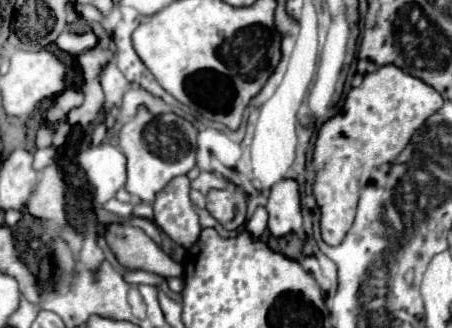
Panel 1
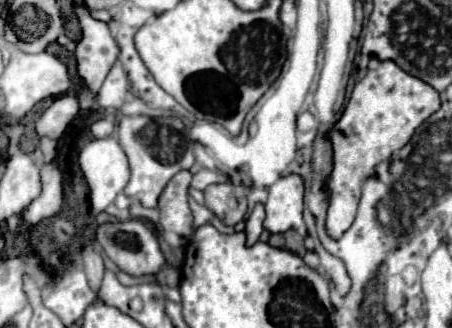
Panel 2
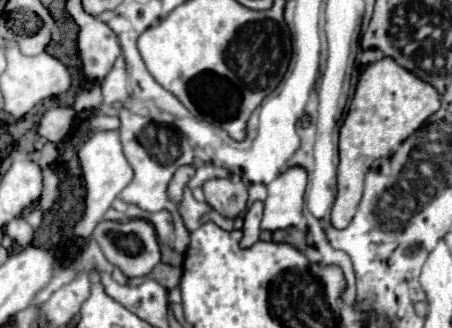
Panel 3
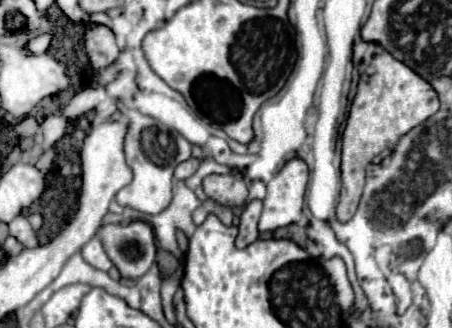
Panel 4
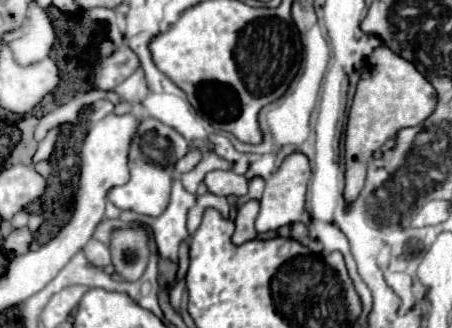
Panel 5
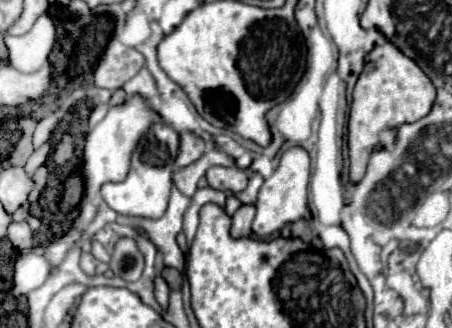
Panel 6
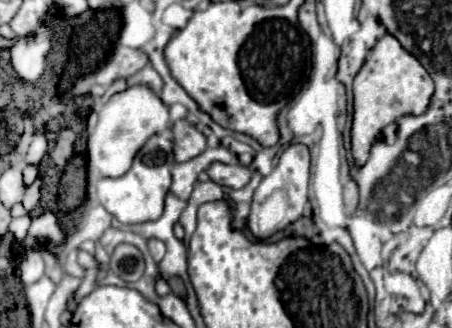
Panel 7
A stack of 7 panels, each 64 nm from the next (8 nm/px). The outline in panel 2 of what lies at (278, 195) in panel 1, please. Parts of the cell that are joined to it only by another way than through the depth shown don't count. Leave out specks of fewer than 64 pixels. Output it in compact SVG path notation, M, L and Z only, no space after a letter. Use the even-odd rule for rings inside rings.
M288 174L288 176L278 178L268 188L264 228L270 230L272 234L286 232L290 228L300 228L304 224L302 194L304 194L302 176Z

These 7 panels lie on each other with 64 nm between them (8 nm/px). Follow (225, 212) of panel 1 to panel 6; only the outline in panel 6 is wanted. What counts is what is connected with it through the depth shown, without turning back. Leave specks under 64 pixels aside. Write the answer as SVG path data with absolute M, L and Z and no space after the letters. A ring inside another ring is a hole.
M212 166L208 172L206 172L206 178L208 178L208 184L216 190L222 190L222 192L242 192L248 184L248 172L236 168L236 166L230 166L230 168L222 168L222 166Z

